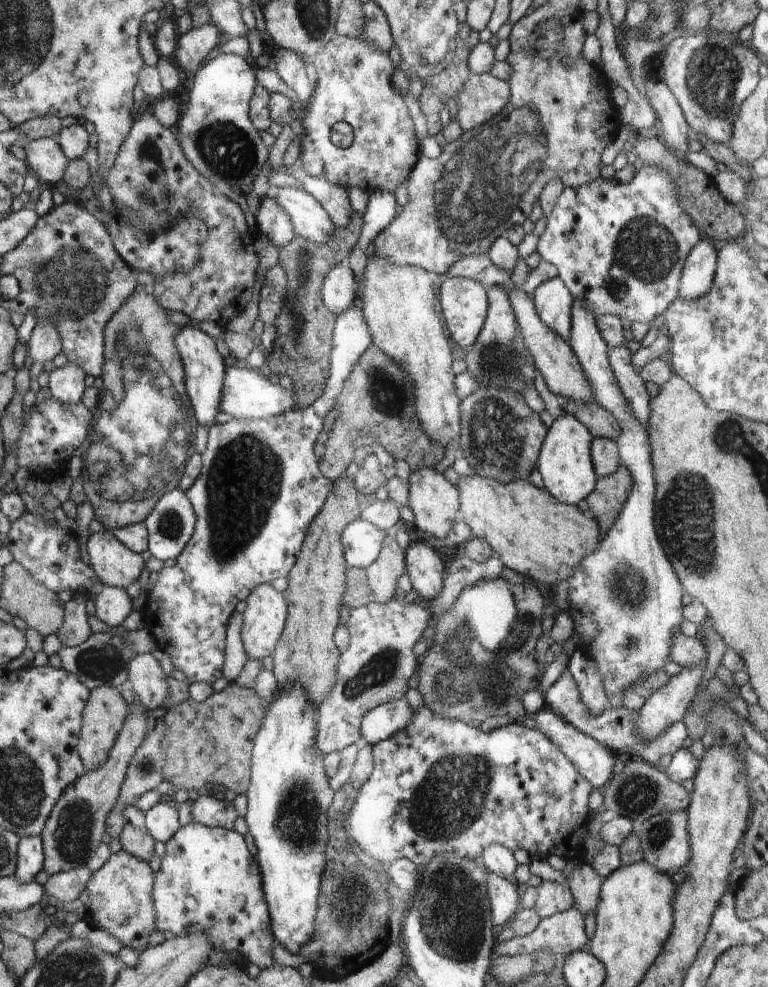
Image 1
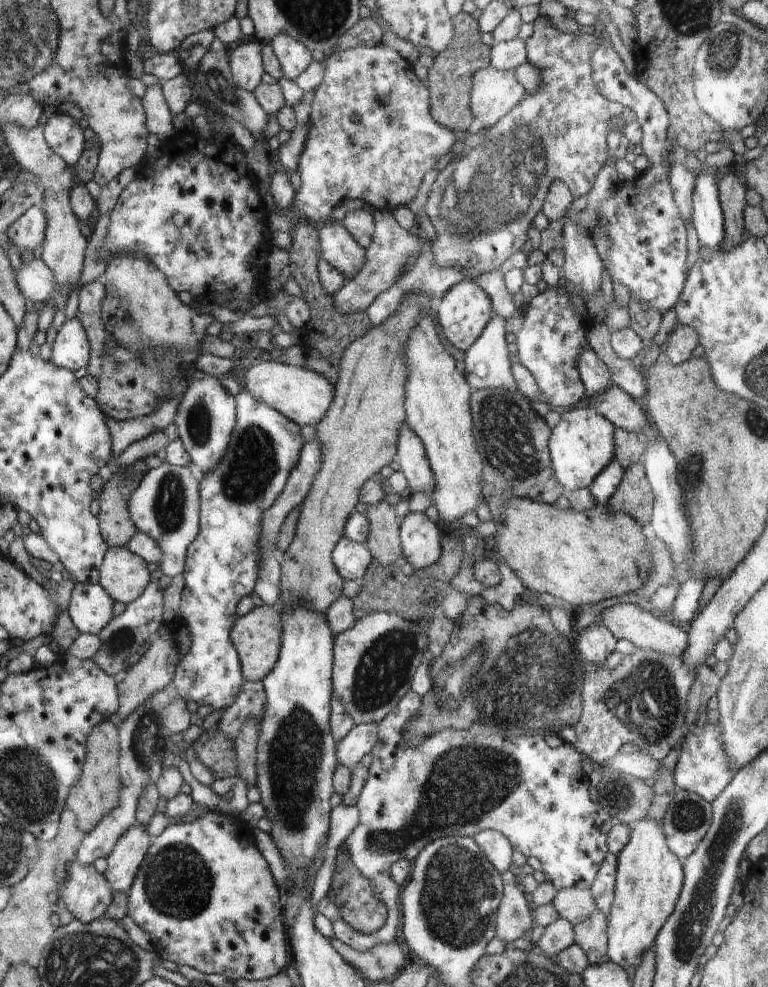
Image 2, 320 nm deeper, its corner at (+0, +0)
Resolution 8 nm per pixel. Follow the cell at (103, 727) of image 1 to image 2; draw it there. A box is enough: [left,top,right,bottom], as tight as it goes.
[65,719,120,835]

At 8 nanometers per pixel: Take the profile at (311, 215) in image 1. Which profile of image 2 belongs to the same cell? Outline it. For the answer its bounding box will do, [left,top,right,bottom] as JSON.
[318,218,366,279]

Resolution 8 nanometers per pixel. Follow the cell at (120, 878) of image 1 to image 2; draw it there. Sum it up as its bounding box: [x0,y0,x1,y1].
[103,824,150,893]

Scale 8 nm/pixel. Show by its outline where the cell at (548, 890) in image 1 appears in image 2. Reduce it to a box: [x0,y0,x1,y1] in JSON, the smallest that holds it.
[552,887,596,926]

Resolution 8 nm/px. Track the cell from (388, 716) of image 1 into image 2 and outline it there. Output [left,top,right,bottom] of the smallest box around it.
[336,724,378,768]

